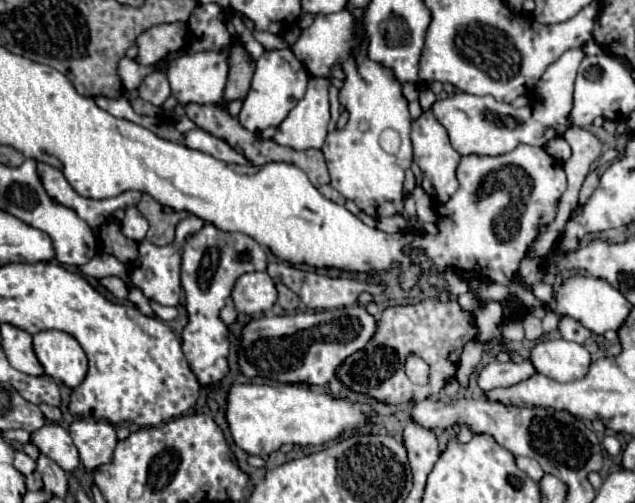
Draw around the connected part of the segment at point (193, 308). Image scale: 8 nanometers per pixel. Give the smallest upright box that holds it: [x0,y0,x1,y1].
[182,223,264,389]

